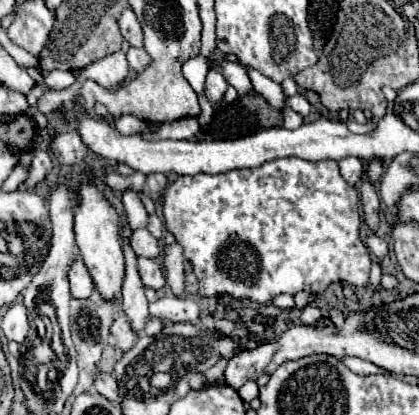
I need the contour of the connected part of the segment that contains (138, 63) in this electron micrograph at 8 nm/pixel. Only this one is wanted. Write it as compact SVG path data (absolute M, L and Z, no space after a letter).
M129 48L127 52L127 60L129 60L129 66L133 72L143 72L149 64L151 64L151 58L149 54L143 50L143 48Z

